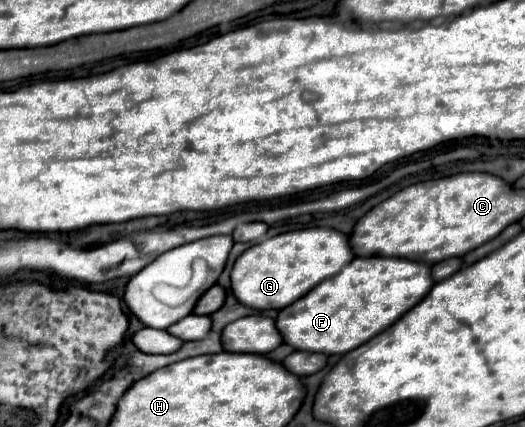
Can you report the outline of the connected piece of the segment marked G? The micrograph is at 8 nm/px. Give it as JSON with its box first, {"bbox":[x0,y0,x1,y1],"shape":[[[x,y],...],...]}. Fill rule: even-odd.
{"bbox":[230,228,354,310],"shape":[[[304,228],[278,234],[250,246],[234,262],[230,280],[236,300],[254,310],[282,310],[302,298],[324,278],[338,274],[354,260],[348,236],[332,228]]]}

